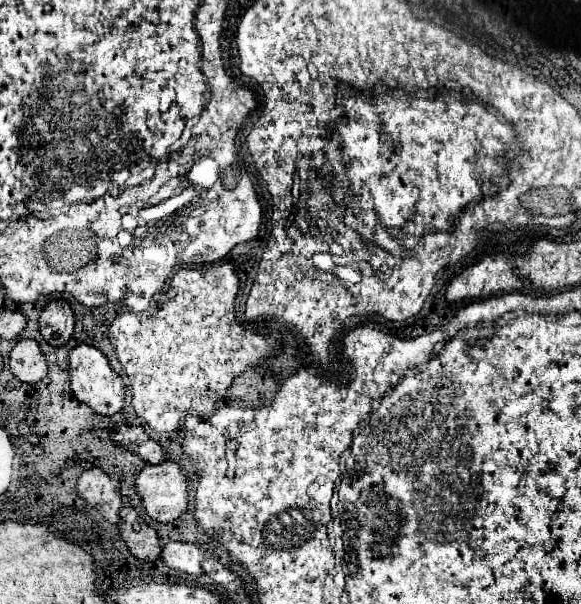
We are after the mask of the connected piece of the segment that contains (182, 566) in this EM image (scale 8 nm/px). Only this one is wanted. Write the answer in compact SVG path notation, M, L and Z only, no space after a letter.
M166 542L162 546L162 560L176 570L194 574L194 576L202 576L202 562L204 562L204 554L198 546L194 544L186 544L186 542Z

